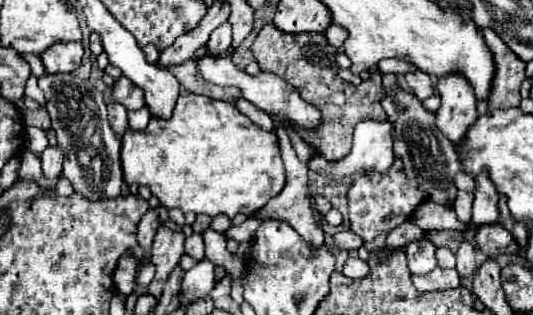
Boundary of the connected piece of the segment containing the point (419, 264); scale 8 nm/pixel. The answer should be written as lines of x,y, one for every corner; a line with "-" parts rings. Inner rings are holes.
423,237
419,241
411,241
405,247
411,273
413,275
427,275
427,273
431,273
437,267
435,251
437,251
437,247
427,237

